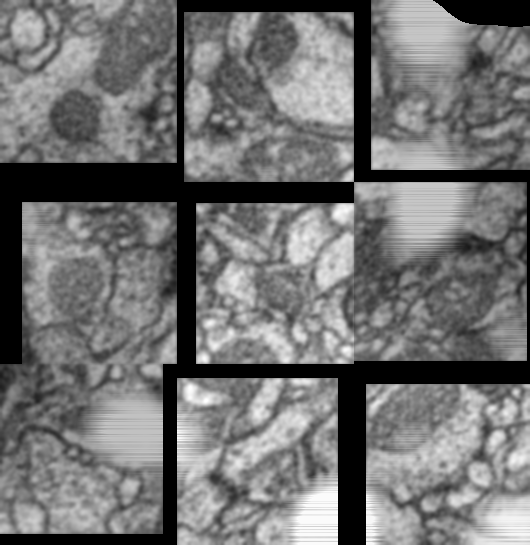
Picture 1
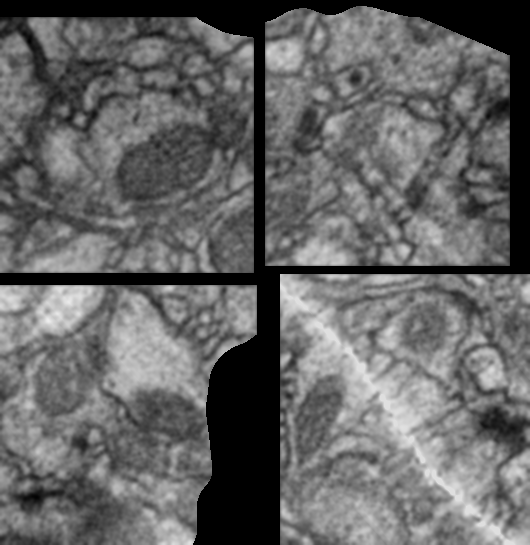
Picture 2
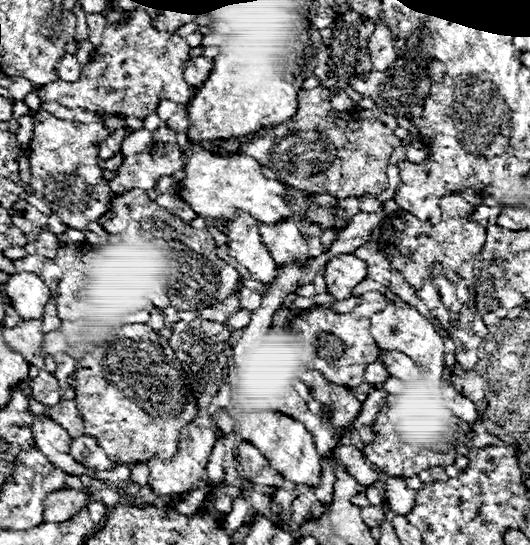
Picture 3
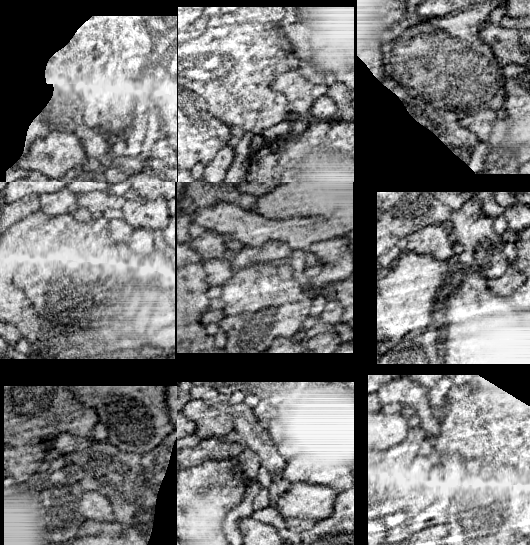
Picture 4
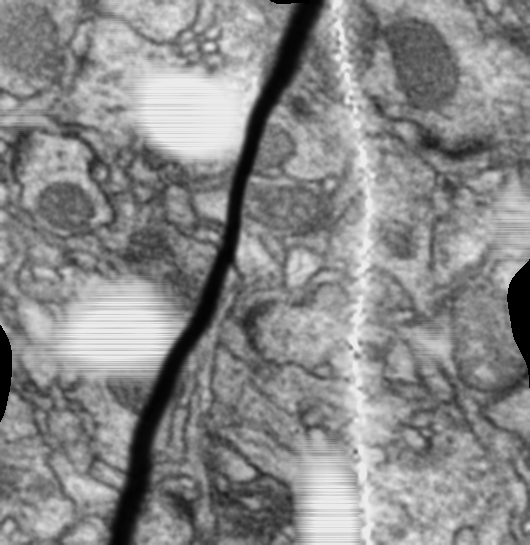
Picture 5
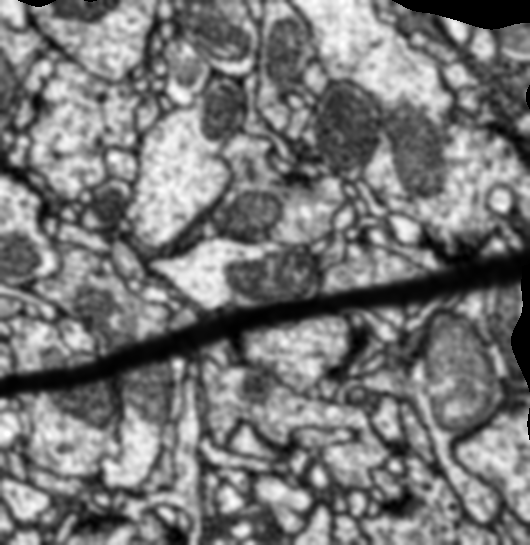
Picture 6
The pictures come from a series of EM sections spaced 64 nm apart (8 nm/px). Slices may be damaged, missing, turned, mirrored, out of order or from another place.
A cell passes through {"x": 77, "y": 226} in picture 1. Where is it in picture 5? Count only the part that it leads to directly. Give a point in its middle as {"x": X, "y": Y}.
{"x": 491, "y": 181}

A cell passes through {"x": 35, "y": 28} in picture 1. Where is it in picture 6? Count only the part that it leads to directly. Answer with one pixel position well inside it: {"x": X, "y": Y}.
{"x": 457, "y": 76}

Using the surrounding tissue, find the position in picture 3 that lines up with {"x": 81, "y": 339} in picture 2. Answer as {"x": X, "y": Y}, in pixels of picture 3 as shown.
{"x": 255, "y": 148}

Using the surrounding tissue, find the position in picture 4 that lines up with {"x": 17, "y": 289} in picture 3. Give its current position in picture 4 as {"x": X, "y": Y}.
{"x": 398, "y": 421}

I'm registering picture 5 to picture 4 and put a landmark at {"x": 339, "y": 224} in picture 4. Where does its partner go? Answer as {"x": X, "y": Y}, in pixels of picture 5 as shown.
{"x": 257, "y": 398}

